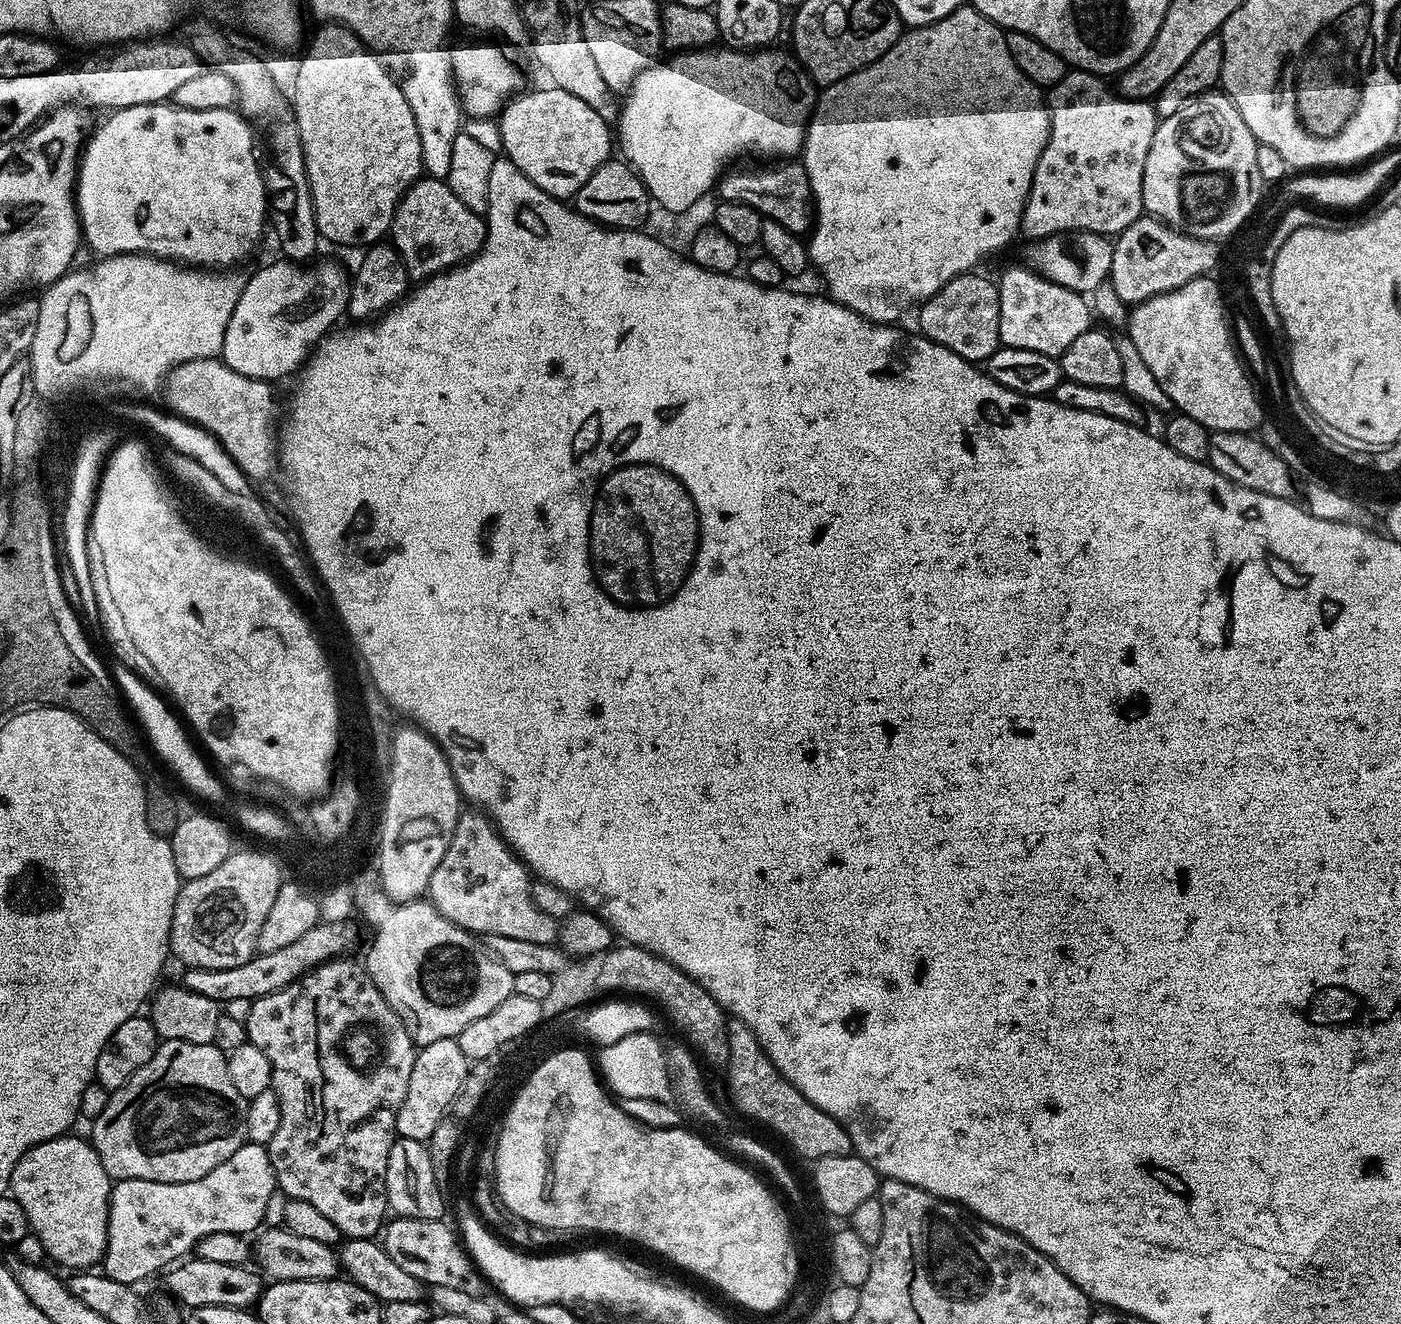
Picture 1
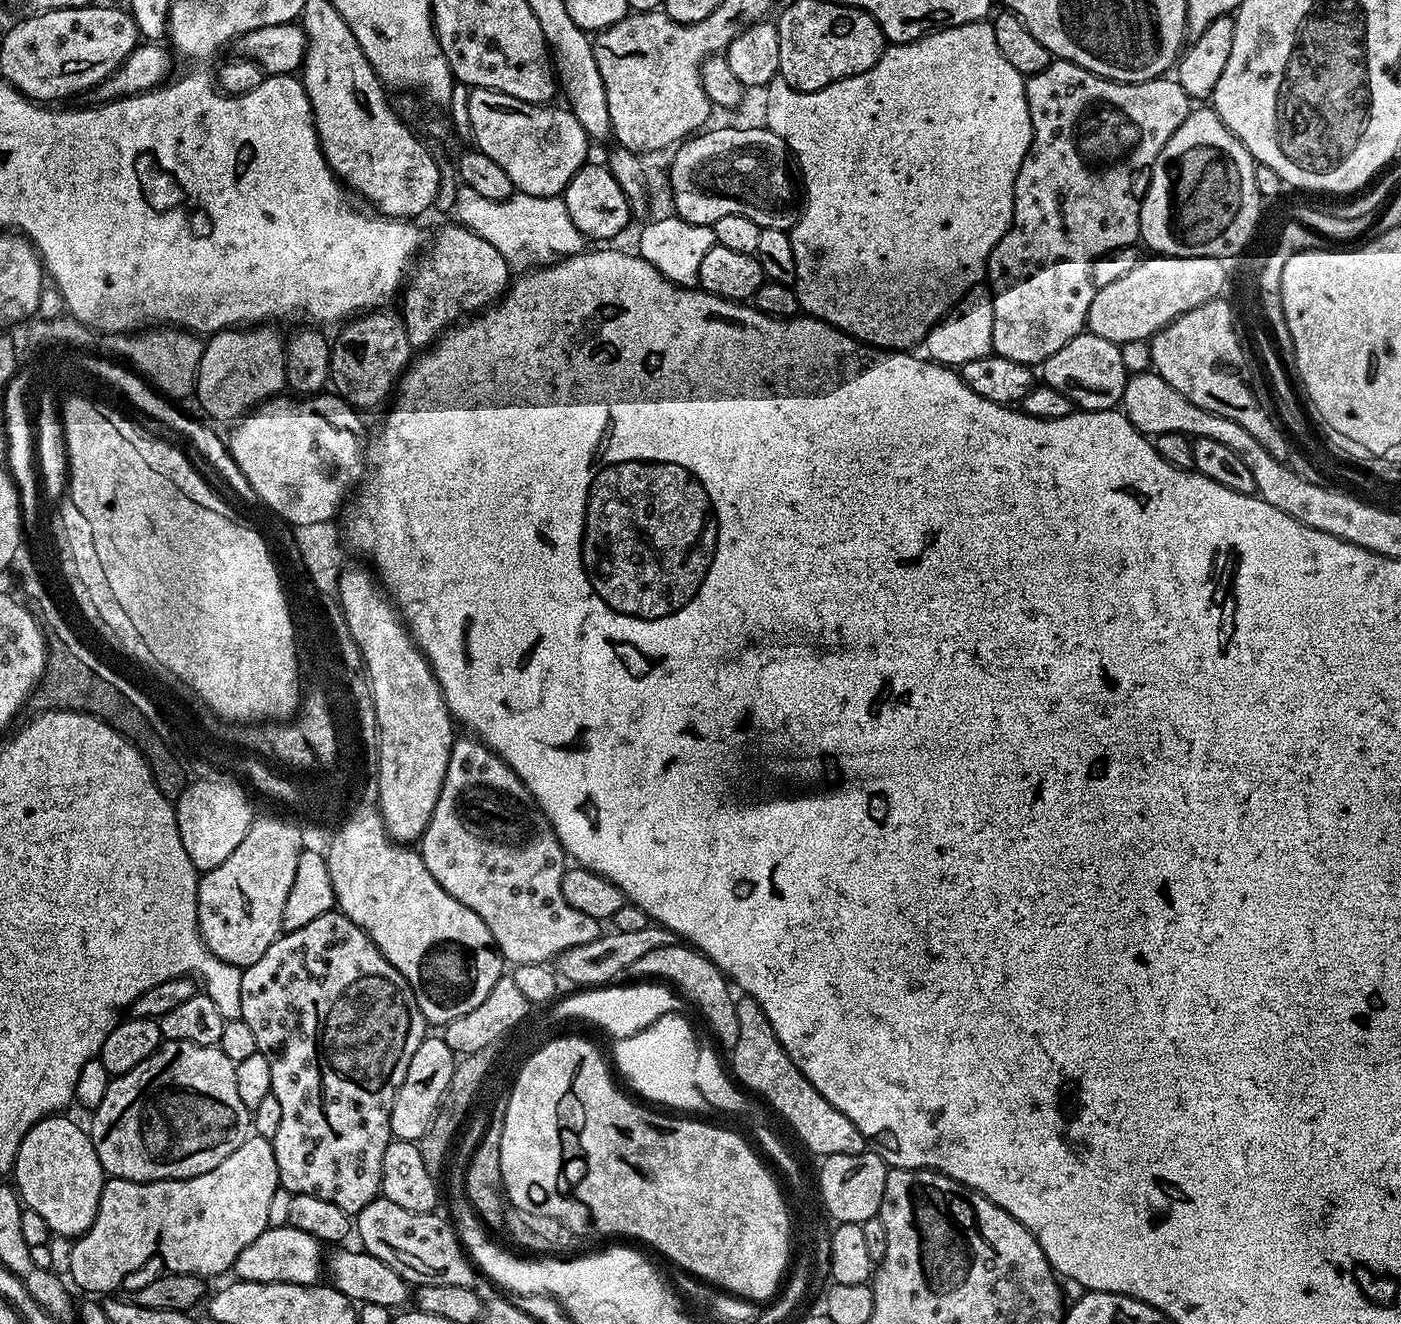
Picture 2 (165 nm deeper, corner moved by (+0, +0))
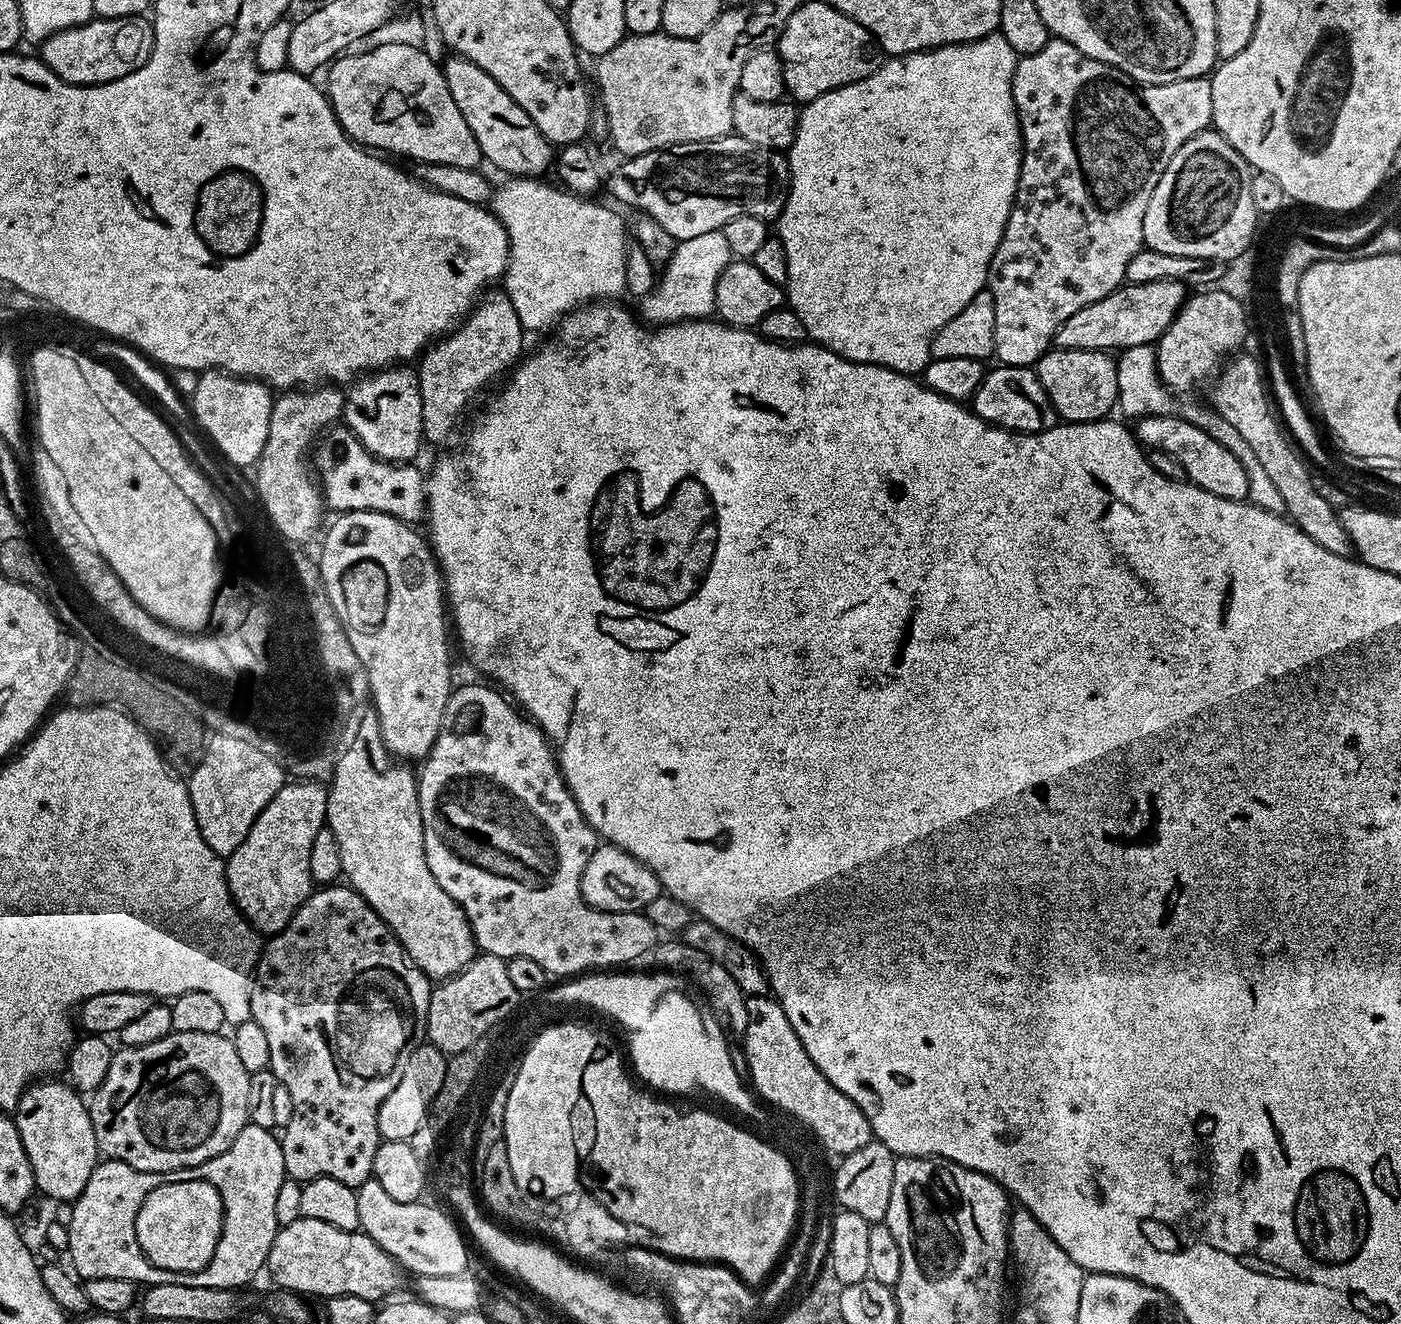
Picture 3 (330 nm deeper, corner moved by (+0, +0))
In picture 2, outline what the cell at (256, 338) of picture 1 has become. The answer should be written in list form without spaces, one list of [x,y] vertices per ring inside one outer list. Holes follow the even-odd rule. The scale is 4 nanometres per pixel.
[[[237,326],[213,332],[204,344],[196,371],[194,397],[216,420],[235,422],[286,388],[285,341],[272,326]]]

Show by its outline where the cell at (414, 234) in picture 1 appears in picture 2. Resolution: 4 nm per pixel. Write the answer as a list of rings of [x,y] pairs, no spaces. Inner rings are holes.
[[[458,222],[451,223],[438,229],[433,240],[431,237],[422,259],[415,265],[412,288],[405,287],[402,292],[406,338],[413,350],[431,349],[449,328],[473,314],[483,313],[510,287],[506,258],[486,238],[478,238],[478,234]]]

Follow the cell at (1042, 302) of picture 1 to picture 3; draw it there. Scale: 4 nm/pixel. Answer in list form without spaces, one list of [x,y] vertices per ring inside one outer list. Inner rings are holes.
[[[1049,38],[1038,54],[1017,59],[1012,93],[1022,145],[1018,190],[1002,242],[988,267],[986,288],[994,298],[995,359],[1009,368],[1026,368],[1053,347],[1056,331],[1070,314],[1125,283],[1130,258],[1145,247],[1144,219],[1154,186],[1178,146],[1212,124],[1212,82],[1199,76],[1169,84],[1139,84],[1106,62],[1086,58],[1070,42]]]

